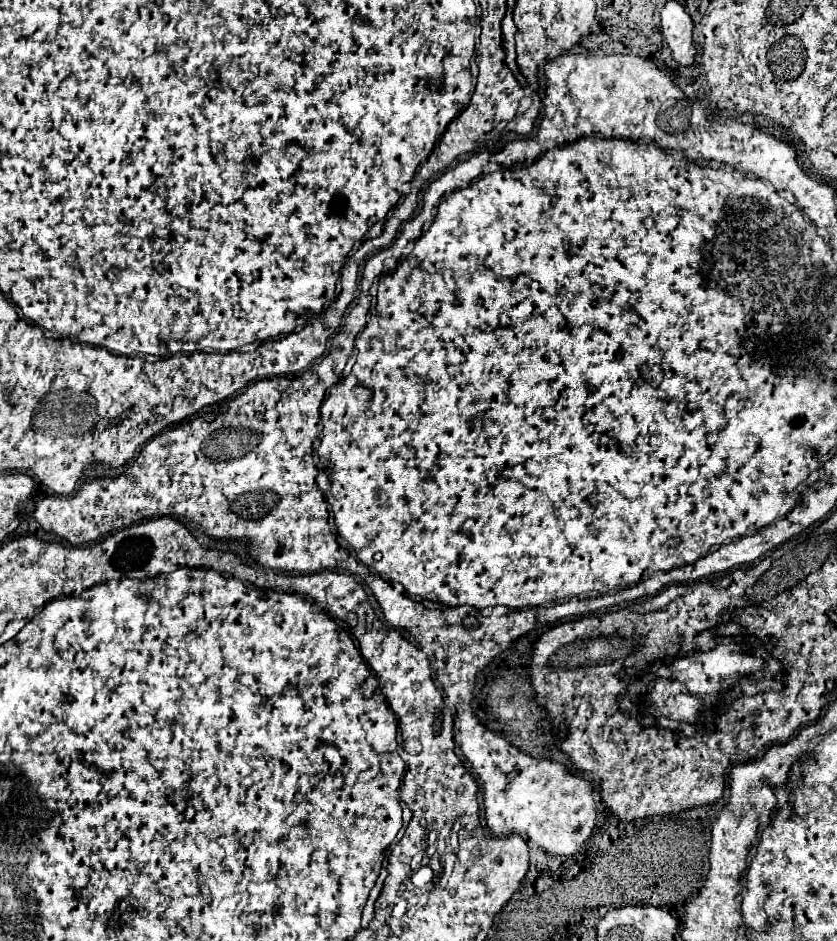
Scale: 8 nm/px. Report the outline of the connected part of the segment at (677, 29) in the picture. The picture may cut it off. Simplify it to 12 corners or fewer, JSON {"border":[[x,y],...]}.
{"border":[[677,1],[661,9],[661,31],[673,59],[691,65],[693,21]]}

